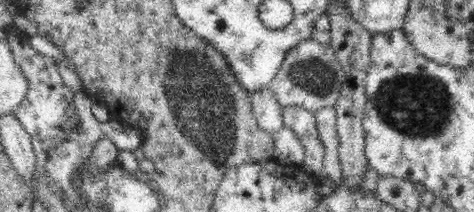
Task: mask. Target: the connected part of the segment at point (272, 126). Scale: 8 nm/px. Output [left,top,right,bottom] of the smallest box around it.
[250,87,284,135]

